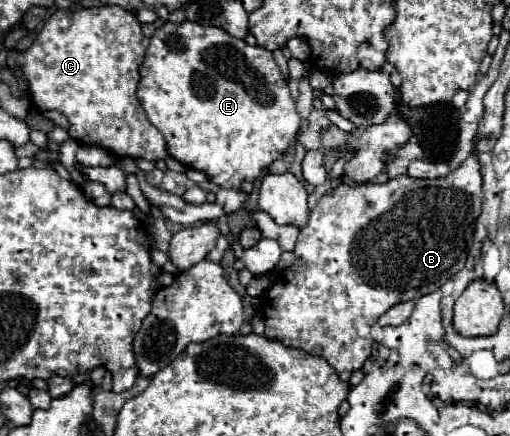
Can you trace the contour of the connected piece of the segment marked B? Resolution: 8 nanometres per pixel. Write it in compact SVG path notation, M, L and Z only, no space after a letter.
M471 154L457 170L435 180L403 174L383 184L341 182L311 210L307 226L299 232L295 264L265 294L265 336L325 358L337 376L347 382L353 370L363 368L373 348L373 338L363 336L363 322L373 326L393 304L431 294L463 270L469 252L467 232L471 232L473 242L481 208L483 178L477 154Z

